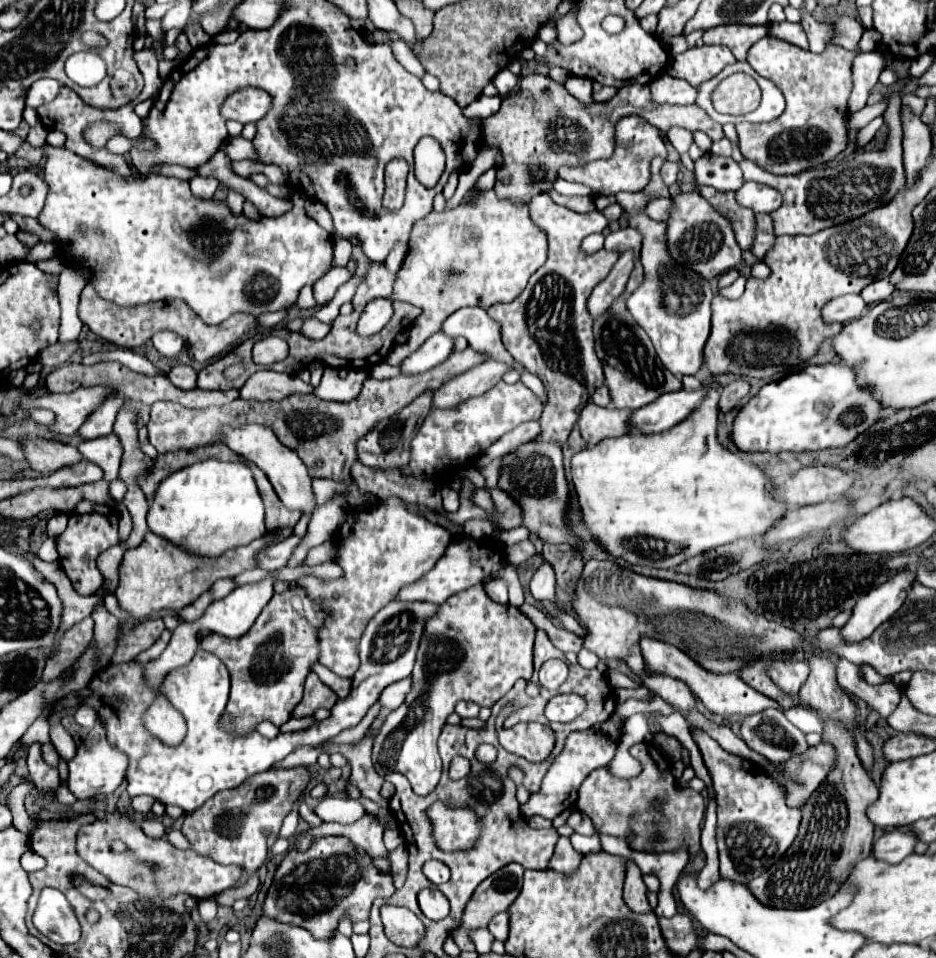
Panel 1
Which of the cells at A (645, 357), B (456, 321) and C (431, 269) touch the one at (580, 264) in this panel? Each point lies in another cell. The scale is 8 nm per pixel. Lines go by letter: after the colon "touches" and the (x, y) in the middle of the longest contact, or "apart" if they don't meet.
A: touches (596, 352)
B: touches (502, 342)
C: touches (539, 267)

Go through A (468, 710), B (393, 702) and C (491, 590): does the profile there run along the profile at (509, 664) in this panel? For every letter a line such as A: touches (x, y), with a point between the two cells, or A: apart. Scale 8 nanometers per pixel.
A: touches (467, 700)
B: touches (406, 696)
C: touches (491, 598)

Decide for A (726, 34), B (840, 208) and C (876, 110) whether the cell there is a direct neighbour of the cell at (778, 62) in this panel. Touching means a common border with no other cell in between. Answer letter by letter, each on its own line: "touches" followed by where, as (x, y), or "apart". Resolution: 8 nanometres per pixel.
A: touches (758, 40)
B: touches (786, 174)
C: touches (847, 122)

